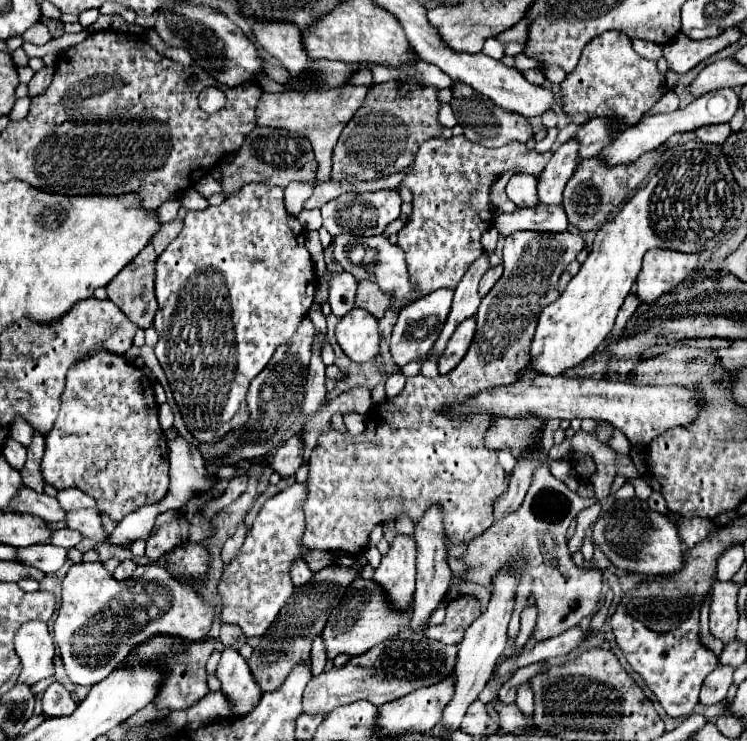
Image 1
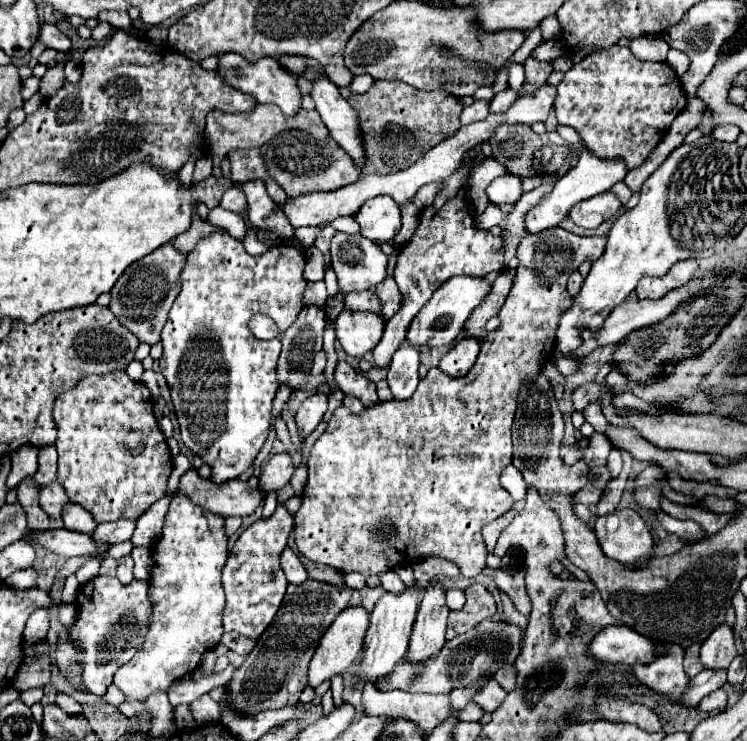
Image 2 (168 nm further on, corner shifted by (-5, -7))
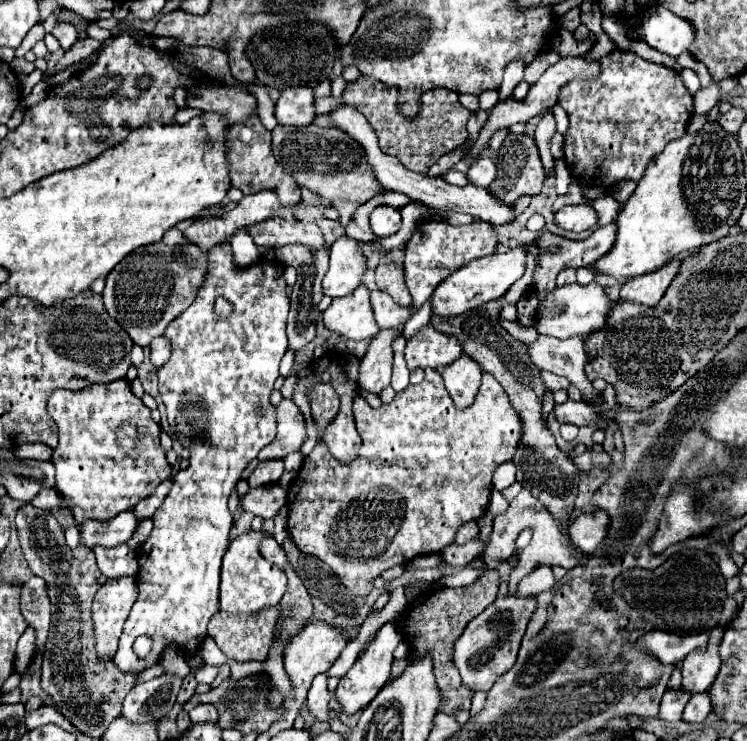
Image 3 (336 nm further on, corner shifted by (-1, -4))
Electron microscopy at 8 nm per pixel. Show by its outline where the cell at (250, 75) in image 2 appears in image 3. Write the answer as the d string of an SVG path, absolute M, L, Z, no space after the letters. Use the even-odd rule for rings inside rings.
M286 87L276 103L276 119L280 125L304 127L316 119L314 93L310 87Z

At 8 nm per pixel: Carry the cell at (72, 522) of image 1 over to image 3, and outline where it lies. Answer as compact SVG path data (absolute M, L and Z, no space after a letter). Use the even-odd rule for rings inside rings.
M44 487L40 489L40 493L30 501L36 509L44 509L44 511L50 511L50 513L56 513L58 511L58 493L50 487Z

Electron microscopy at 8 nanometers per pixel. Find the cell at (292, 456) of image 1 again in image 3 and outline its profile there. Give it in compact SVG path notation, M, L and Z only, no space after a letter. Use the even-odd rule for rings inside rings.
M272 459L258 463L258 467L252 471L252 475L246 479L250 487L260 487L260 485L276 484L284 471L282 459Z

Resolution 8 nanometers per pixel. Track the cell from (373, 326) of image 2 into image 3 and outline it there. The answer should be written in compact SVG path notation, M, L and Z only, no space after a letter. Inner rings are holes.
M358 285L356 291L344 295L340 299L332 299L330 307L322 313L324 325L352 341L372 339L380 327L374 321L374 313L370 307L370 291L366 285Z

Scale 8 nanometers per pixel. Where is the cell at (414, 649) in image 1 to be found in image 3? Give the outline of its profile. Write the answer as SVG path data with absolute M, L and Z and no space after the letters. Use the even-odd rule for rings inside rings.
M506 595L498 597L486 611L482 611L468 623L468 627L464 629L454 647L454 663L462 675L464 685L468 685L472 691L488 691L500 675L512 669L526 625L536 607L536 597Z

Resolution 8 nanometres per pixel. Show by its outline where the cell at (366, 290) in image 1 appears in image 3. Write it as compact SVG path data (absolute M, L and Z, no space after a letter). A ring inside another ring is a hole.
M394 251L388 252L388 257L380 259L376 269L376 285L380 291L388 293L400 305L412 305L410 291L404 281L404 257L394 257Z

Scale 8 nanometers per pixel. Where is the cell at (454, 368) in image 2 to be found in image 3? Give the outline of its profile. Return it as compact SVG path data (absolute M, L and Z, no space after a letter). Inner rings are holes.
M468 355L456 361L456 365L448 365L448 369L442 371L442 377L446 391L458 409L466 409L474 403L482 381L482 369Z

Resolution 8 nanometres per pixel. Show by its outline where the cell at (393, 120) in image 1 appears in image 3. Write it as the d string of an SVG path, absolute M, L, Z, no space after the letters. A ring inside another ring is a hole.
M364 75L348 85L342 95L348 105L358 109L370 123L376 135L382 135L382 153L394 155L400 163L416 173L426 175L428 169L448 151L456 149L468 139L466 123L472 115L466 107L460 105L458 95L448 89L434 89L432 93L424 93L422 97L422 111L416 119L404 119L398 109L398 91L384 83L370 83Z

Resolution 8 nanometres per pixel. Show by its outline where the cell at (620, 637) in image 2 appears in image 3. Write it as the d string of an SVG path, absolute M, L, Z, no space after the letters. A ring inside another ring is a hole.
M650 631L646 633L638 645L654 653L662 663L678 663L694 649L706 649L710 639L710 633L698 633L698 635L674 635L666 631Z

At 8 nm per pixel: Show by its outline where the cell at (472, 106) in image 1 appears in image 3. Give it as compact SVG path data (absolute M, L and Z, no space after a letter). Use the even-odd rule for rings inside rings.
M508 133L508 137L504 139L500 151L498 151L498 159L496 159L496 167L498 167L498 177L492 185L488 185L488 193L494 195L496 199L500 199L500 203L504 205L516 205L516 201L522 195L538 195L542 191L542 183L544 183L544 167L542 161L538 157L538 149L532 137L526 135L512 135Z

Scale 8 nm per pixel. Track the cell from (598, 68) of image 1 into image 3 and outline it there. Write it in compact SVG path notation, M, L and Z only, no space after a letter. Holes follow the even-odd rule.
M614 51L606 55L600 65L602 73L598 79L568 83L560 91L558 103L566 109L570 121L564 133L564 159L570 167L570 173L584 185L610 189L626 179L638 181L648 161L652 161L652 157L656 157L668 141L686 133L686 125L694 115L694 99L674 69L650 63L634 53Z

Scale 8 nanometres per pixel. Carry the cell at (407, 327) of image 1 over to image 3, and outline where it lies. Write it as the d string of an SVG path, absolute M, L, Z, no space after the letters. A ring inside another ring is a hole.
M520 243L518 247L504 253L494 253L488 257L470 261L470 265L466 265L464 269L458 269L436 287L432 295L432 313L442 319L448 319L468 309L476 309L492 299L500 299L524 275L524 269L526 269L526 243Z

